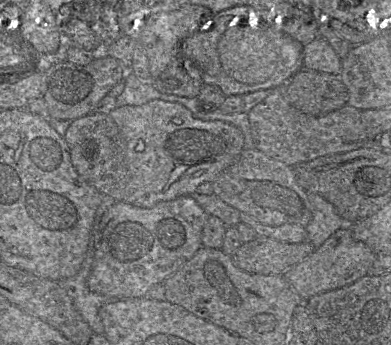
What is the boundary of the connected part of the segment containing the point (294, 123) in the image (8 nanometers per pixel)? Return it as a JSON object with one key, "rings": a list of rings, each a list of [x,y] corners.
{"rings":[[[286,86],[275,88],[248,112],[248,118],[255,148],[291,167],[318,157],[345,153],[367,145],[367,128],[362,121],[360,110],[347,103],[323,116],[307,115],[287,101]]]}

